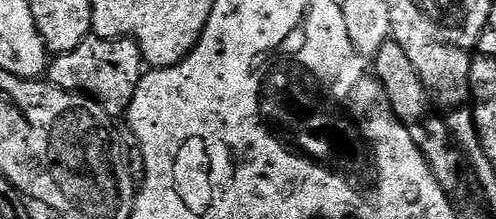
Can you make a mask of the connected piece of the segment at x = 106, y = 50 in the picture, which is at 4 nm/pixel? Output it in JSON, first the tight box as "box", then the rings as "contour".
{"box":[46,38,146,118],"contour":[[[89,38],[83,40],[74,50],[59,53],[49,63],[46,69],[46,79],[48,83],[58,86],[67,92],[79,92],[92,97],[93,100],[104,105],[109,116],[113,118],[123,117],[128,111],[130,102],[134,98],[134,90],[138,90],[138,82],[146,71],[144,57],[140,54],[140,45],[131,38],[121,38],[118,40],[102,40],[99,38]]]}

